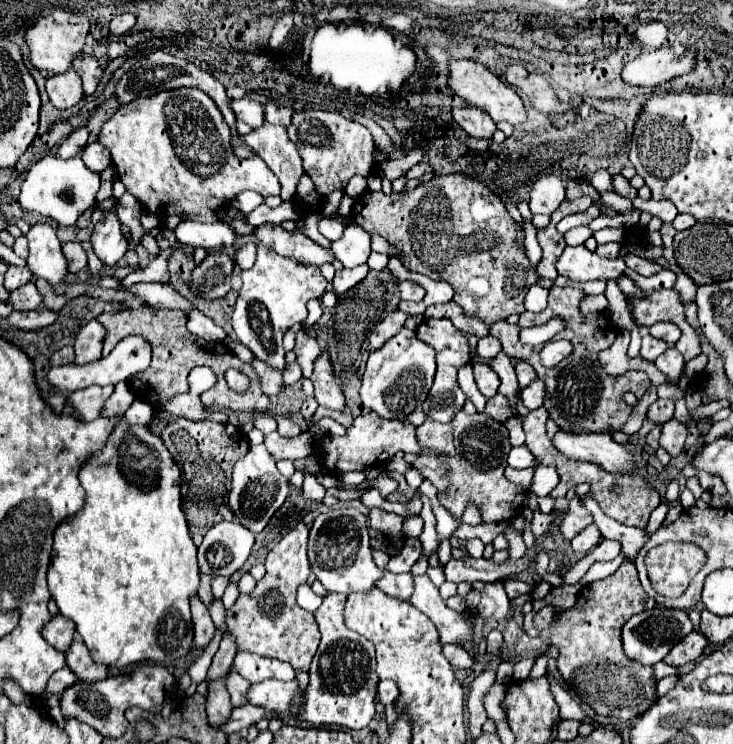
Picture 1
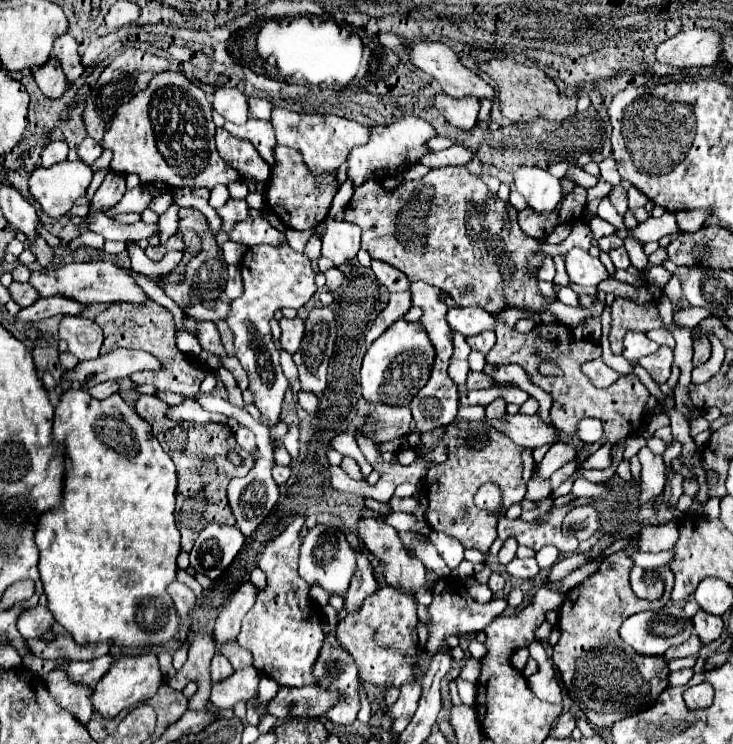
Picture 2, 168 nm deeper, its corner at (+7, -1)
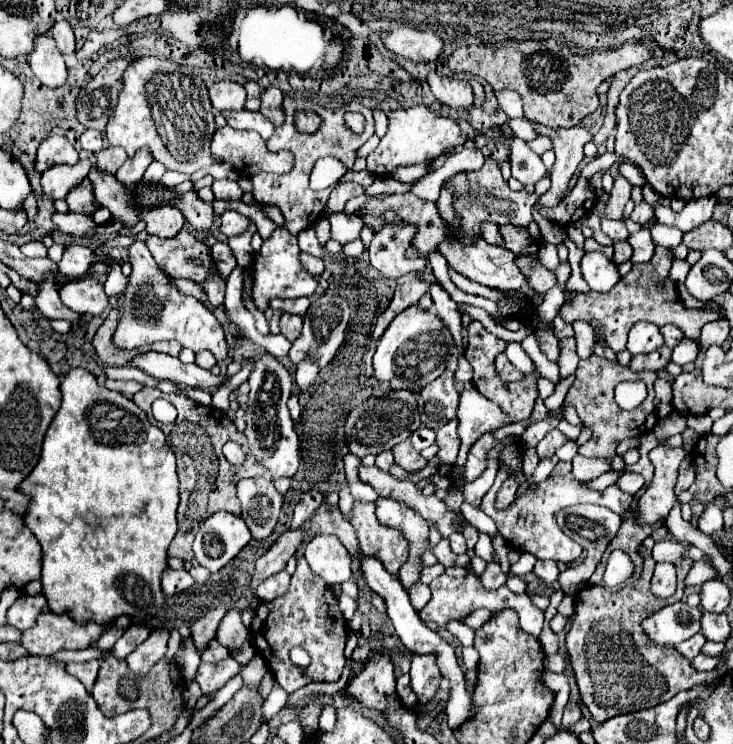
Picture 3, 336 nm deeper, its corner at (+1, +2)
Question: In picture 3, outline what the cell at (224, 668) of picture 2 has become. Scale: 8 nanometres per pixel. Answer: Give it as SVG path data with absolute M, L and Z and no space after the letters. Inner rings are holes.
M211 640L211 644L207 644L207 652L201 654L201 660L215 664L215 662L219 662L219 660L225 660L227 656L229 656L229 650L223 648L223 646L219 644L219 640Z

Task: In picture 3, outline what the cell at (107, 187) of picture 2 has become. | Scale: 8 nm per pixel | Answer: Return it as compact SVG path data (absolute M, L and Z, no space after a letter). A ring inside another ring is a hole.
M147 148L139 150L135 156L131 156L119 170L117 170L117 180L123 184L123 186L133 186L133 184L139 184L147 166L151 164L151 152L147 152Z

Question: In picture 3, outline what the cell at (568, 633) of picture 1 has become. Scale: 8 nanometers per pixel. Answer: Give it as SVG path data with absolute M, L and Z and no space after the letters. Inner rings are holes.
M641 546L641 556L645 558L643 574L633 584L623 586L617 592L609 592L603 586L587 586L575 596L575 620L567 632L565 644L577 676L581 698L597 724L605 722L611 716L653 708L671 700L681 690L703 684L703 672L697 672L691 662L679 656L673 646L655 644L649 640L641 628L643 618L683 598L685 576L693 560L683 558L675 562L677 592L669 598L657 598L649 588L655 570L651 550Z

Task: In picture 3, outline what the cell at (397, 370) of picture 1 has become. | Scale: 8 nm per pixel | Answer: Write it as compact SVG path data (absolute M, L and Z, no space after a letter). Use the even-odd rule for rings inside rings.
M413 304L411 308L405 308L399 316L395 316L395 320L387 326L385 334L381 336L377 352L373 356L375 378L379 382L391 382L395 390L423 388L445 372L445 364L447 358L453 354L453 348L453 336L445 328L441 318Z

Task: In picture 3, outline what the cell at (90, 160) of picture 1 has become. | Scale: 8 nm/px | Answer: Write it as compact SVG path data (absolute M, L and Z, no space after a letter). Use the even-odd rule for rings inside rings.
M85 130L83 134L81 134L81 146L85 148L85 150L91 150L91 152L99 152L103 146L101 146L101 142L103 142L103 138L101 138L101 132L99 130Z

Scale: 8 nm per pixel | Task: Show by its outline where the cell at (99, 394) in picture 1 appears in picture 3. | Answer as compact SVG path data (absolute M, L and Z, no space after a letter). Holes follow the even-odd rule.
M107 380L105 386L107 386L109 390L119 390L119 392L125 394L125 396L133 396L135 392L139 392L139 390L143 388L143 386L141 386L139 382L135 382L135 380L129 380L129 382L125 382L125 380Z

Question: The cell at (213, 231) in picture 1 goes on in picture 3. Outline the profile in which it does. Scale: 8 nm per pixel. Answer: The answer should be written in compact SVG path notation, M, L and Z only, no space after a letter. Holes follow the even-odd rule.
M67 212L67 214L53 214L53 222L55 226L63 232L63 234L71 234L71 236L93 236L97 230L97 224L91 220L89 214L75 214L75 212Z

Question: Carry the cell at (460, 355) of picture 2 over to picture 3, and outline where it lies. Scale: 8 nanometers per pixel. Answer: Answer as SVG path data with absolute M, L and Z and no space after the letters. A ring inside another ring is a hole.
M433 282L429 288L429 294L433 298L433 308L439 314L439 318L447 324L449 332L453 334L453 340L457 348L461 348L461 316L457 312L457 302L449 296L449 292L439 284Z

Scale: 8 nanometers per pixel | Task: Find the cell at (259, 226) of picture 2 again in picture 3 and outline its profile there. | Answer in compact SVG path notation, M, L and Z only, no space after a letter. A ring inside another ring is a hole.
M227 210L227 212L221 216L221 232L223 232L227 238L241 234L243 230L247 230L249 224L251 224L251 220L249 220L247 216L241 216L241 214L235 212L235 210Z

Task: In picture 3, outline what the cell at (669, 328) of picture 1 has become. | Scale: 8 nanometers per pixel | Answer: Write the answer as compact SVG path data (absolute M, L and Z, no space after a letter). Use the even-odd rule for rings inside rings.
M663 326L663 328L661 328L661 334L663 334L665 344L667 344L669 348L675 348L675 346L679 344L679 340L683 338L683 332L681 332L677 326Z

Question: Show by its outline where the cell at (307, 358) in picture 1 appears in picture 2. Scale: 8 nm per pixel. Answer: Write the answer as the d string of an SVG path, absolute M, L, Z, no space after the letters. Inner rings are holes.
M295 317L295 319L281 319L279 321L279 325L281 325L281 331L283 331L283 337L281 337L281 347L287 351L287 353L295 353L297 351L297 347L301 345L301 339L303 339L303 335L305 335L305 325L303 325L303 321L299 319L299 317Z

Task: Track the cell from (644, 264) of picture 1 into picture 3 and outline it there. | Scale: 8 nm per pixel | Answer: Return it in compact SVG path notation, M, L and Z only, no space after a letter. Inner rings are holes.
M623 240L623 242L615 242L613 248L615 248L615 260L623 260L623 262L627 262L627 260L631 258L631 254L633 254L631 244L629 244L627 240Z

